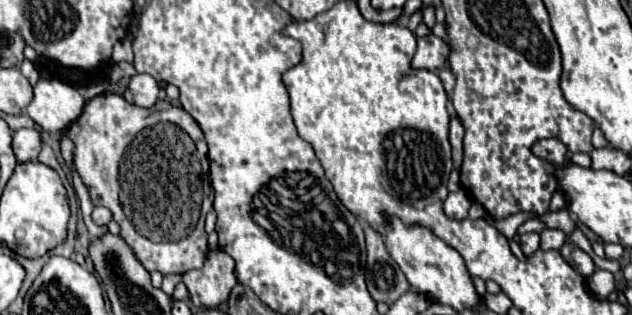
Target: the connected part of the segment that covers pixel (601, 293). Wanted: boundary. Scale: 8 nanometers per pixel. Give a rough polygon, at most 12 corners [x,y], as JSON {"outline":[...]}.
{"outline":[[596,269],[587,287],[599,299],[615,289],[614,276]]}

